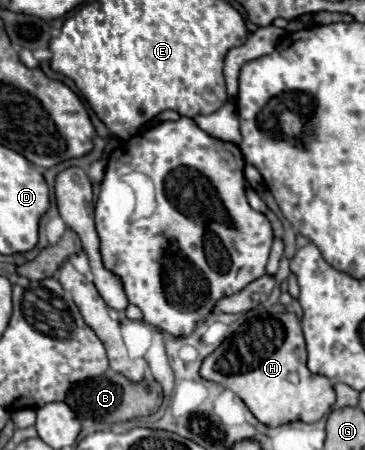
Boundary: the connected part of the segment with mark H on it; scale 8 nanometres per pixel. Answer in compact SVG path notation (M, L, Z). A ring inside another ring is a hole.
M293 312L279 316L263 314L239 326L235 334L225 338L221 346L209 354L201 364L201 378L233 390L253 416L265 426L281 426L287 422L317 422L323 418L333 402L335 390L325 376L307 370L307 352L299 318Z

